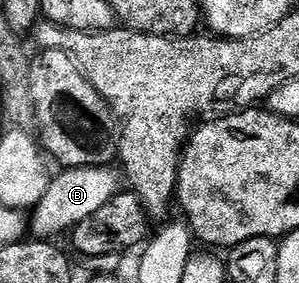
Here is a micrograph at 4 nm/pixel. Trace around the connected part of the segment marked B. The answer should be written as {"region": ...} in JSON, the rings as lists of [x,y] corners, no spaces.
{"region":[[[114,167],[105,168],[63,168],[58,174],[52,175],[51,185],[45,190],[45,198],[41,198],[41,202],[35,205],[29,216],[29,228],[36,237],[39,238],[59,238],[64,234],[70,233],[78,224],[85,222],[85,218],[89,218],[97,210],[101,210],[101,206],[105,206],[105,202],[109,202],[121,191],[121,176]]]}

